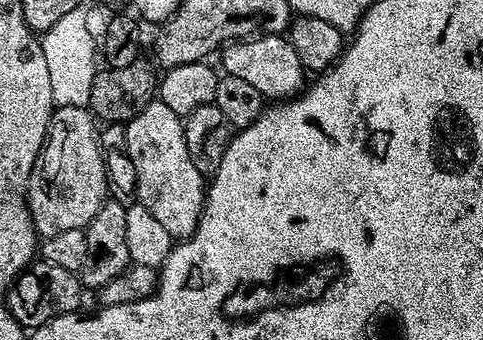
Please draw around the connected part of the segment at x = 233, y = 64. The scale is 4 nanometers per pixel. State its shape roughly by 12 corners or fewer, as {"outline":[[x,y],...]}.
{"outline":[[265,32],[227,43],[224,74],[265,99],[305,89],[287,37]]}

